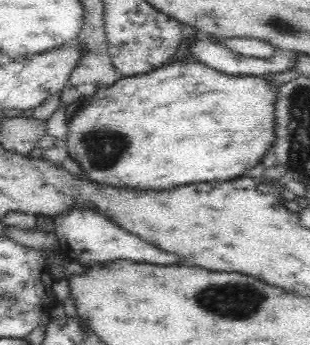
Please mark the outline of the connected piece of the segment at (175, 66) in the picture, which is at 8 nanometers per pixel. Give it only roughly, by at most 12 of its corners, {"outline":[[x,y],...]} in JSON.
{"outline":[[190,58],[101,86],[68,121],[91,181],[247,174],[276,89]]}

